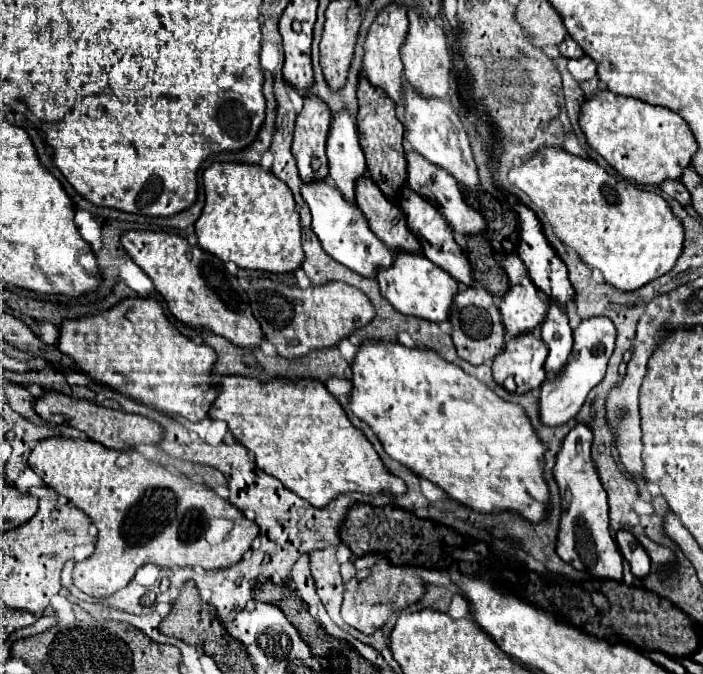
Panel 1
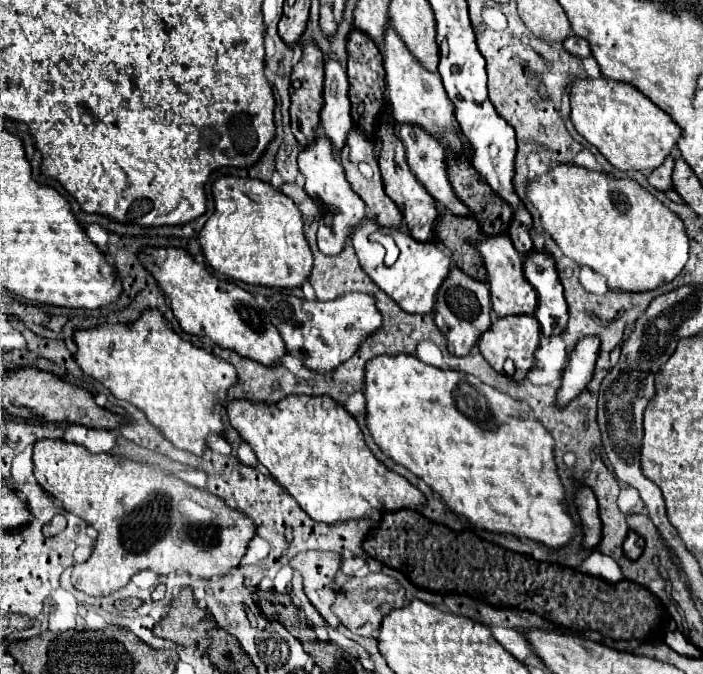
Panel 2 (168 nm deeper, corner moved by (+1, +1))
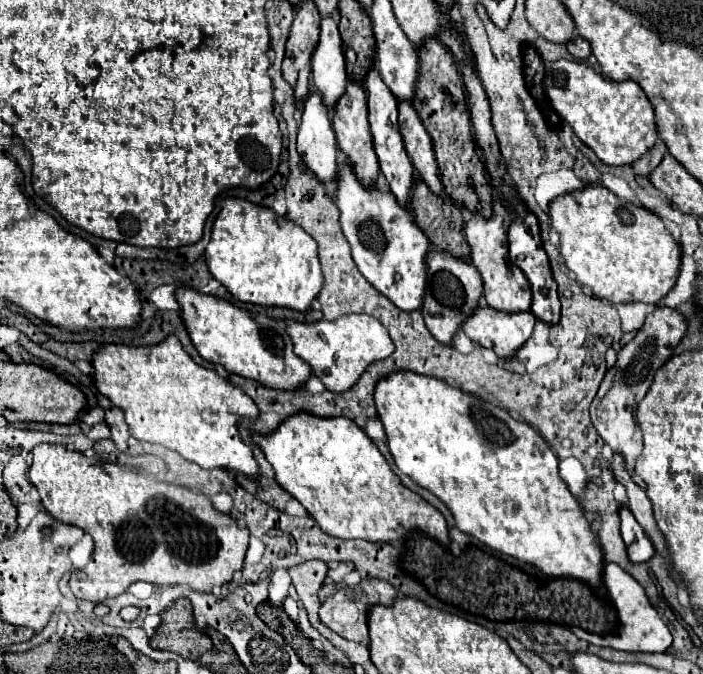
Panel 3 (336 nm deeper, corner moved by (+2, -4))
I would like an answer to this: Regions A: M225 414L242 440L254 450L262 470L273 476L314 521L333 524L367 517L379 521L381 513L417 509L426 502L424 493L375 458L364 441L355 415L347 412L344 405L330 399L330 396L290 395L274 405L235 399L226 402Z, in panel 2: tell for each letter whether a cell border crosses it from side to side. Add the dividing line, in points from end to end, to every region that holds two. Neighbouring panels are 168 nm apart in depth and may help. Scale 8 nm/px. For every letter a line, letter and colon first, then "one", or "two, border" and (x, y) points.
A: one

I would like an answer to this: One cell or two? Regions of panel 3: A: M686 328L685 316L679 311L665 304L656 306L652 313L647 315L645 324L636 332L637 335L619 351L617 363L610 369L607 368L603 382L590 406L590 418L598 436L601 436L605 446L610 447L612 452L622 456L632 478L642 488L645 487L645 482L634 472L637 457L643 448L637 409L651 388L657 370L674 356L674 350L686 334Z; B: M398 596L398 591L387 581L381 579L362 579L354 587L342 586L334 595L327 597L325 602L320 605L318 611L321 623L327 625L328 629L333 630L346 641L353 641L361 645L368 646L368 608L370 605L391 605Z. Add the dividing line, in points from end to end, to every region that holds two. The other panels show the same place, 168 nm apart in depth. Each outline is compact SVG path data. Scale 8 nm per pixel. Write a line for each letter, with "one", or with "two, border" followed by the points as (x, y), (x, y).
A: one
B: one

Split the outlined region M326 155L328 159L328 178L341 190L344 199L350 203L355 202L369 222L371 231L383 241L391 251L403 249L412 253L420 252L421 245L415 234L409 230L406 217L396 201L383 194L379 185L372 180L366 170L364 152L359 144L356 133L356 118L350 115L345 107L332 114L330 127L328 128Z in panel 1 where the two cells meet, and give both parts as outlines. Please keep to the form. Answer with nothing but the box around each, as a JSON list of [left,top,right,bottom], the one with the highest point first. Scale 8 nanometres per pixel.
[[326,107,366,200],[354,171,420,252]]

